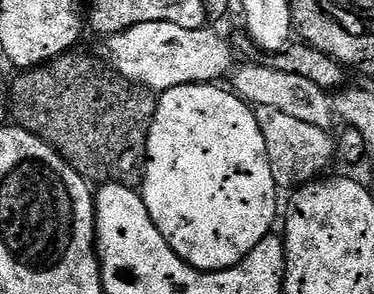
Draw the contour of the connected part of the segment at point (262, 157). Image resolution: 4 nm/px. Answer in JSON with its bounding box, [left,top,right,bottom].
[146,83,280,271]

